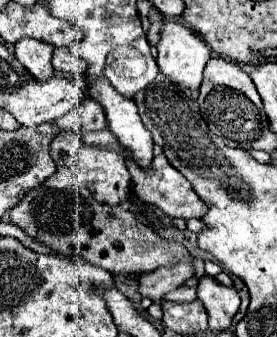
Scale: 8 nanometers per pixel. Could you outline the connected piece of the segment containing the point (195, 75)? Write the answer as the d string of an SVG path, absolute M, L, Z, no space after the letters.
M166 20L164 28L162 28L162 38L158 44L158 68L160 72L174 84L182 86L182 88L190 88L190 90L198 90L200 88L200 80L202 80L202 70L206 66L206 62L210 60L210 48L208 44L186 24L182 22L174 22L174 20Z

